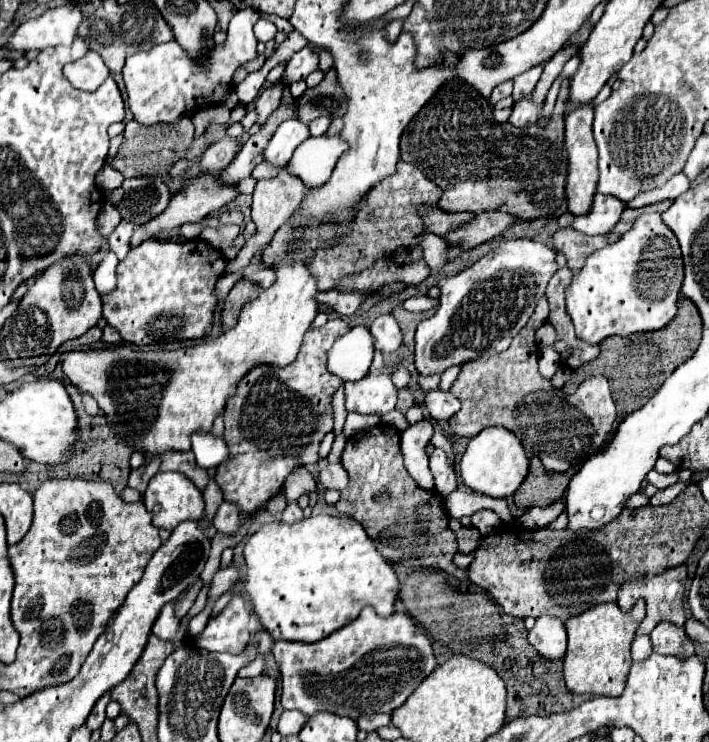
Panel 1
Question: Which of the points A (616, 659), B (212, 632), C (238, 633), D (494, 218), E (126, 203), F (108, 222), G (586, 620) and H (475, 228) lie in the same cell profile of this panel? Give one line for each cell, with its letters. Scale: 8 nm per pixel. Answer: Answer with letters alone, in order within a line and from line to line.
A G
B C
D H
E
F

